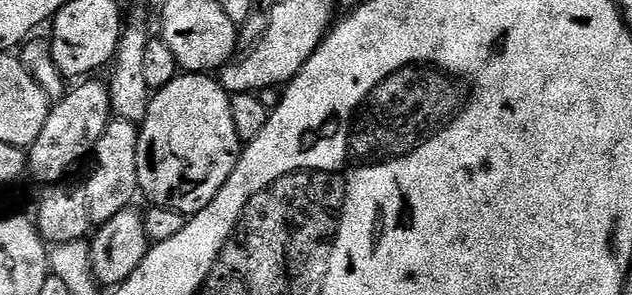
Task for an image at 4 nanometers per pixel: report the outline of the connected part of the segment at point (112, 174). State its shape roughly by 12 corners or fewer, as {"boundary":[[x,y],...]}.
{"boundary":[[115,118],[85,178],[92,223],[140,193],[139,126]]}

